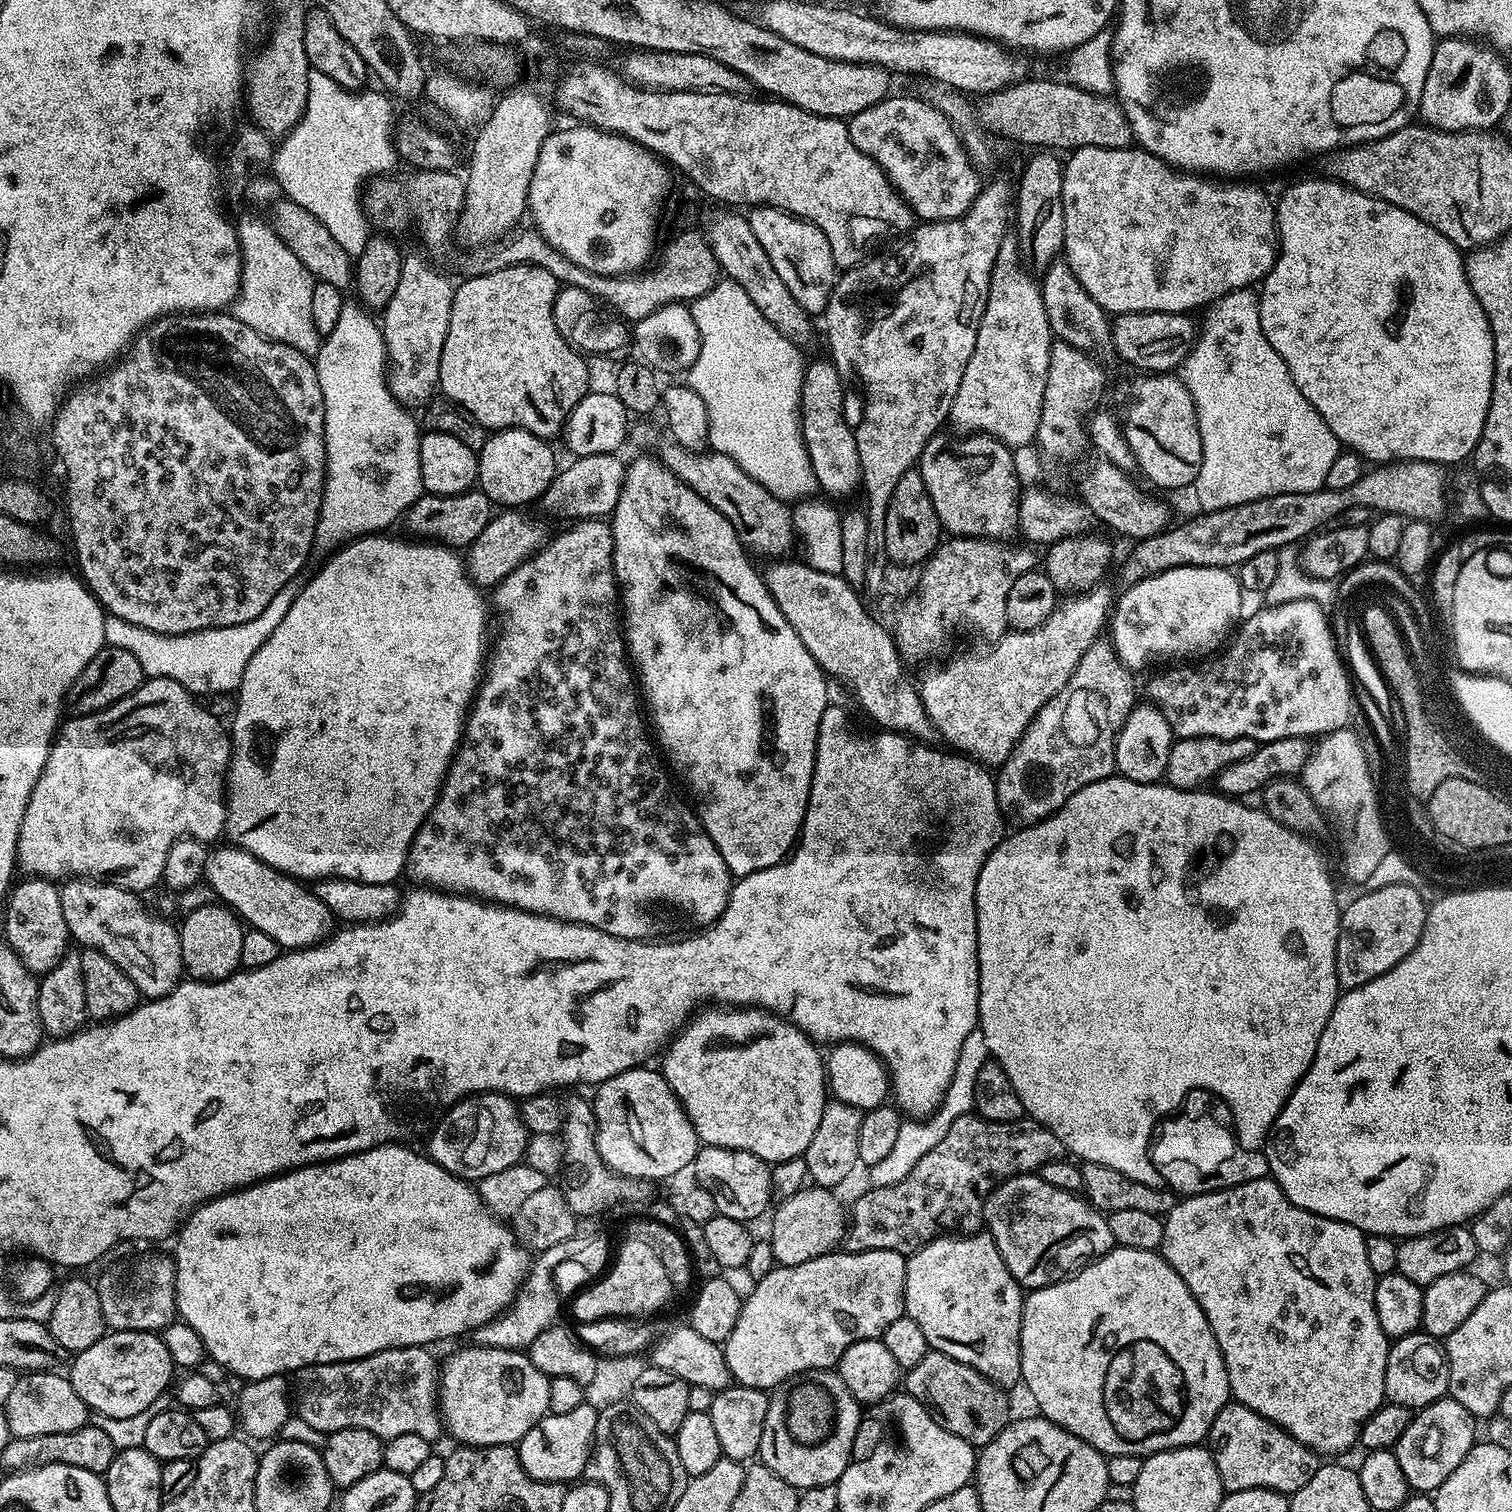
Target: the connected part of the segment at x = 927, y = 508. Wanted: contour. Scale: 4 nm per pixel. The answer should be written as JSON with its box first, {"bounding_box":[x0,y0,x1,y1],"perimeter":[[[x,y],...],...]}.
{"bounding_box":[886,470,941,565],"perimeter":[[[918,470],[902,474],[898,486],[894,486],[894,494],[886,510],[886,554],[889,561],[893,565],[923,565],[941,543],[940,519],[934,510],[934,502],[930,502],[926,482],[922,482],[922,474]]]}

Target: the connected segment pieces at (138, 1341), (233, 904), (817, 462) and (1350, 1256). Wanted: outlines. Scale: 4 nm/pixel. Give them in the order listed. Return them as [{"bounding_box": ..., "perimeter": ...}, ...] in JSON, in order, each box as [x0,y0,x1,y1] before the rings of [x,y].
[{"bounding_box":[70,1331,173,1418],"perimeter":[[[109,1331],[94,1346],[75,1353],[73,1360],[76,1361],[72,1364],[70,1379],[78,1398],[93,1413],[101,1412],[110,1418],[130,1418],[130,1414],[146,1410],[173,1383],[170,1350],[166,1350],[163,1339],[154,1332]]]},{"bounding_box":[204,847,334,950],"perimeter":[[[227,847],[220,848],[217,852],[209,851],[204,874],[207,884],[214,888],[219,899],[237,913],[248,928],[257,928],[262,930],[262,934],[270,934],[270,938],[274,938],[274,942],[278,942],[281,949],[284,950],[312,948],[332,935],[334,931],[332,911],[326,906],[326,902],[317,898],[301,881],[294,876],[286,876],[284,873],[274,870],[266,862],[254,858],[254,854],[241,848]]]},{"bounding_box":[800,359,862,496],"perimeter":[[[831,359],[816,360],[813,364],[811,361],[805,367],[804,386],[800,392],[800,426],[814,466],[814,478],[819,491],[829,492],[832,496],[848,496],[861,487],[862,466],[856,433],[844,417],[844,380]]]},{"bounding_box":[1158,1178,1390,1454],"perimeter":[[[1271,1178],[1246,1182],[1242,1186],[1223,1188],[1217,1192],[1184,1196],[1177,1199],[1176,1205],[1163,1217],[1163,1221],[1164,1233],[1158,1251],[1166,1262],[1170,1262],[1170,1266],[1174,1266],[1174,1270],[1178,1270],[1178,1278],[1186,1282],[1186,1290],[1194,1294],[1198,1306],[1202,1306],[1202,1314],[1206,1314],[1206,1322],[1210,1322],[1210,1330],[1214,1330],[1214,1338],[1218,1338],[1231,1399],[1262,1414],[1262,1418],[1274,1422],[1317,1454],[1344,1452],[1351,1444],[1355,1445],[1364,1423],[1385,1403],[1386,1358],[1390,1347],[1390,1338],[1382,1330],[1378,1310],[1374,1306],[1378,1278],[1374,1270],[1370,1270],[1370,1262],[1366,1258],[1365,1232],[1346,1222],[1331,1220],[1310,1210],[1302,1210],[1302,1206],[1294,1206],[1294,1202],[1286,1198],[1286,1194]]]}]

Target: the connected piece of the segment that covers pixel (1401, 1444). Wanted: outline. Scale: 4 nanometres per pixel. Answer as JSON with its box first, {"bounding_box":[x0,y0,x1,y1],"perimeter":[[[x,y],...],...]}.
{"bounding_box":[1395,1398,1477,1494],"perimeter":[[[1445,1398],[1430,1406],[1419,1409],[1413,1415],[1410,1426],[1406,1426],[1406,1434],[1398,1438],[1395,1446],[1398,1466],[1402,1466],[1402,1474],[1406,1474],[1409,1489],[1420,1494],[1432,1494],[1454,1470],[1458,1470],[1458,1462],[1466,1458],[1472,1445],[1477,1443],[1477,1417],[1469,1414],[1466,1406],[1458,1401]]]}

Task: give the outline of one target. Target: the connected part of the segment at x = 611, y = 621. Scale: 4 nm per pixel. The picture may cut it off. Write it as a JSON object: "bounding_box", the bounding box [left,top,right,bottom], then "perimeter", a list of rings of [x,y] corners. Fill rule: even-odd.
{"bounding_box":[404,518,734,940],"perimeter":[[[604,518],[581,520],[565,528],[568,529],[558,533],[548,545],[545,543],[537,547],[491,593],[490,604],[496,607],[496,620],[500,623],[500,629],[496,632],[492,653],[487,653],[486,667],[466,713],[462,739],[448,766],[444,783],[440,785],[430,814],[408,848],[404,872],[416,883],[413,885],[428,890],[470,896],[505,908],[533,912],[538,916],[552,916],[555,920],[590,926],[594,930],[602,930],[627,940],[652,940],[655,937],[655,932],[660,928],[656,908],[669,908],[680,916],[692,916],[696,926],[713,924],[722,910],[726,910],[734,880],[726,862],[722,862],[722,854],[718,854],[718,846],[714,846],[710,834],[706,834],[693,805],[688,805],[672,789],[668,781],[669,769],[662,763],[661,753],[649,729],[648,732],[644,729],[644,720],[640,717],[642,704],[638,699],[638,684],[626,655],[622,620],[618,615],[618,585],[616,572],[612,568],[611,523]]]}

